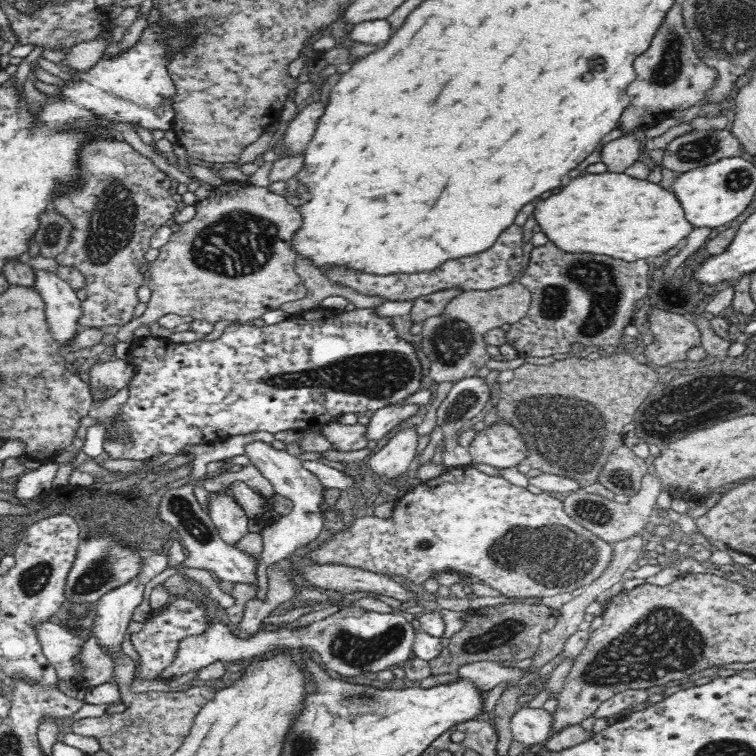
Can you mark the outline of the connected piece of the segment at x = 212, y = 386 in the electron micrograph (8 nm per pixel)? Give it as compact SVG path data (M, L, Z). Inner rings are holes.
M322 306L314 308L310 311L294 313L286 320L277 324L265 325L258 327L241 322L232 322L227 326L222 335L215 340L195 340L188 344L173 343L171 340L160 341L156 338L140 337L134 338L127 352L127 360L134 367L134 376L127 384L129 392L128 400L122 404L117 418L121 420L116 423L108 432L107 439L104 441L103 449L109 458L128 460L154 460L162 454L181 454L184 453L186 446L206 445L210 443L223 443L231 436L241 434L250 434L253 432L269 432L276 434L282 430L298 430L300 432L306 430L315 430L319 426L326 425L336 421L342 414L353 412L356 414L368 414L384 408L388 405L396 405L400 400L408 398L411 394L417 392L420 388L420 379L422 378L422 364L416 357L416 351L411 342L404 341L398 337L398 333L390 323L390 316L378 316L373 308L357 308L344 312L344 310L326 309ZM118 434L129 434L129 441L122 443L120 439L114 436Z

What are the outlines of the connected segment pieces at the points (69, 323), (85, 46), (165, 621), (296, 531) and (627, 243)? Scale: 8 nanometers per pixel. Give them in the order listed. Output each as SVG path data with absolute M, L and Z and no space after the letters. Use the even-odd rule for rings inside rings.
M36 270L35 283L34 289L45 302L45 317L52 337L63 348L80 328L78 319L82 314L81 301L76 291L57 273Z
M112 29L103 33L97 40L82 42L71 47L62 60L61 66L75 70L75 72L88 72L92 70L99 60L102 60L104 51L111 43Z
M178 596L164 609L152 613L145 620L142 630L130 636L130 642L138 653L139 665L135 668L135 678L146 680L162 680L162 670L170 666L176 658L180 642L190 636L204 635L210 626L208 608L202 602L196 602L183 596Z
M254 440L244 446L244 454L249 457L250 464L260 470L264 478L267 478L274 491L292 500L294 508L290 514L280 517L278 522L267 526L259 534L263 539L263 550L261 552L260 564L257 568L257 591L255 598L264 600L267 595L268 587L271 585L267 570L270 566L286 559L294 550L308 545L316 540L324 528L325 516L320 506L324 504L324 490L327 488L322 485L320 479L303 467L302 460L294 455L290 455L286 450L278 450L271 447L270 443Z
M606 171L582 174L558 192L536 204L534 218L550 242L564 252L606 254L612 258L653 260L681 244L694 229L674 192L658 183Z

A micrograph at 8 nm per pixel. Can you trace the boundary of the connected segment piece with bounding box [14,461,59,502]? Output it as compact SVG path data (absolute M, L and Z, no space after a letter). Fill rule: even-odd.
M54 462L41 464L37 469L21 475L16 482L16 497L20 502L28 502L51 488L52 480L56 476L59 465Z

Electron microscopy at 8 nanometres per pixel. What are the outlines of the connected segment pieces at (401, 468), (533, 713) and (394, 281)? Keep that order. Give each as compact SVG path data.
M401 428L370 459L370 469L381 478L397 478L410 468L418 448L416 428Z
M519 707L510 722L513 740L534 749L550 738L552 725L553 714L543 707Z
M515 223L511 224L505 231L500 233L497 241L489 249L469 257L447 260L437 269L424 273L376 275L350 267L334 267L334 265L322 267L321 273L327 280L348 287L358 294L389 298L390 301L397 300L398 302L412 301L418 297L435 294L447 289L488 291L516 281L516 276L520 272L520 263L522 262L522 246L524 244L522 238L524 238L524 229Z

